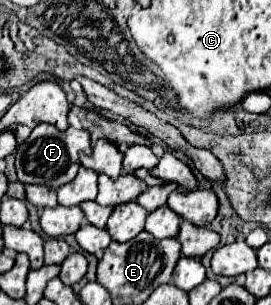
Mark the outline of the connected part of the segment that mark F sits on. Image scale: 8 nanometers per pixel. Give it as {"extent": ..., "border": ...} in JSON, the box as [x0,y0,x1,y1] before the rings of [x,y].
{"extent":[17,123,91,189],"border":[[[39,123],[27,141],[23,141],[17,147],[17,177],[21,183],[33,183],[33,185],[47,185],[53,189],[59,189],[61,185],[69,183],[79,169],[79,151],[91,153],[91,135],[85,129],[73,129],[59,131],[55,125]]]}

